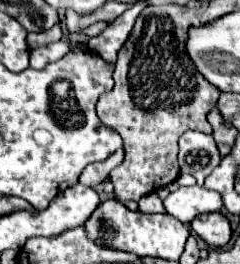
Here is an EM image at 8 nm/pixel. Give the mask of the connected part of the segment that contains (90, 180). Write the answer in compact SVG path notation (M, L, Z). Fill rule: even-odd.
M119 149L119 153L113 153L107 161L103 163L95 163L95 165L87 165L87 169L83 169L81 177L79 177L79 183L87 185L87 187L95 187L99 189L107 179L109 179L109 173L123 161L123 149Z

